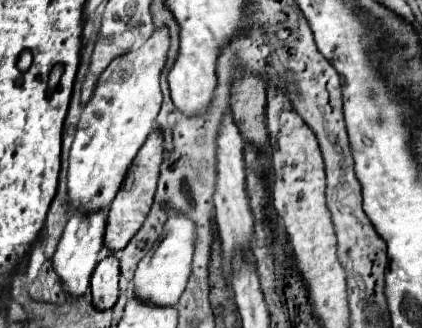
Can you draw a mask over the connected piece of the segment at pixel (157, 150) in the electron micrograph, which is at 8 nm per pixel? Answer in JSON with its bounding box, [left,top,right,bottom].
[104,129,164,251]

